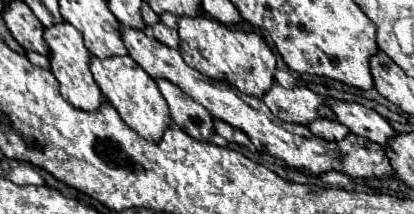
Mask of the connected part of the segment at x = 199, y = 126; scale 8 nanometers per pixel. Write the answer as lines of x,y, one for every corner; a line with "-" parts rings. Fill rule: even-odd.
157,78
155,82
163,98
167,100
173,122
191,138
207,142
209,136
213,134
213,116
201,104
185,96
185,92
177,84
163,78

